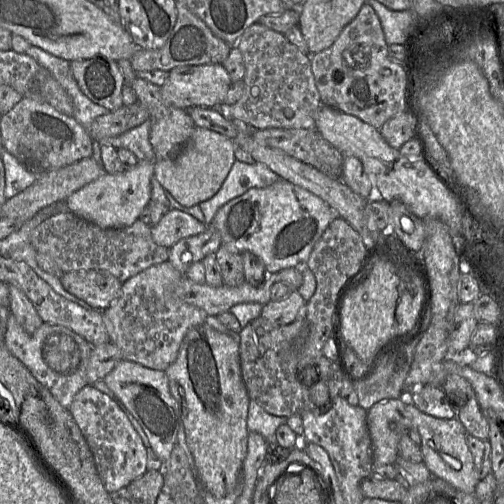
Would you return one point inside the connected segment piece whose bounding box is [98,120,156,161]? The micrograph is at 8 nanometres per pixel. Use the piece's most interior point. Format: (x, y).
(136, 140)

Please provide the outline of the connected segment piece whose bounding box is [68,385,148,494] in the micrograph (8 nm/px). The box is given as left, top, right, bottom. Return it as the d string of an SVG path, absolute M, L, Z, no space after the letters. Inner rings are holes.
M93 385L82 388L68 409L93 455L98 475L111 494L127 487L147 472L147 449L116 402Z

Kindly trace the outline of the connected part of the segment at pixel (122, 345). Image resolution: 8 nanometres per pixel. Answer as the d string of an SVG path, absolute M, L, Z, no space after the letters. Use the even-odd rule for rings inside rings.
M165 261L153 265L122 283L121 295L103 311L103 322L110 342L121 351L123 360L136 362L146 368L165 371L177 358L181 342L187 331L205 322L207 313L181 301L175 294L176 286L185 276Z

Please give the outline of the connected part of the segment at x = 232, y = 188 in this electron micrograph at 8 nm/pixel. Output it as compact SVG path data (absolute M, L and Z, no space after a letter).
M235 160L219 191L212 198L199 204L205 217L204 223L209 226L223 205L249 189L265 188L281 179L263 163L248 164Z

